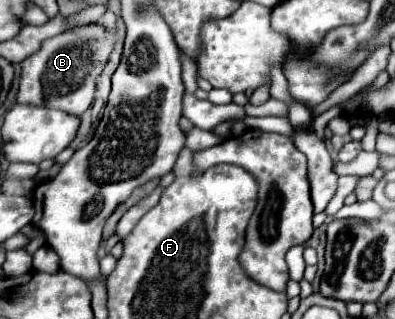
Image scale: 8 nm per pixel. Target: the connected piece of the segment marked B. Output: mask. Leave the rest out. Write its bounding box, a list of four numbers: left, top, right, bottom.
[18,25,114,117]

